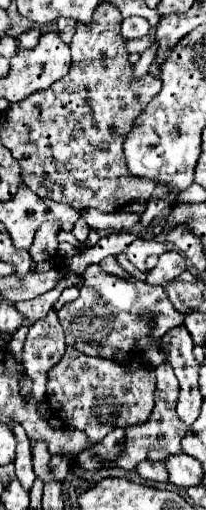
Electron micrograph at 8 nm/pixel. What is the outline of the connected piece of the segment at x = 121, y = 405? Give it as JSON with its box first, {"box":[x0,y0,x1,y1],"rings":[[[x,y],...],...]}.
{"box":[45,347,155,443],"rings":[[[67,347],[63,359],[47,371],[45,401],[53,417],[61,419],[67,427],[79,429],[87,435],[87,443],[99,443],[109,431],[131,425],[141,425],[153,411],[155,397],[155,371],[139,367],[127,371],[113,359],[81,357],[77,349]]]}

